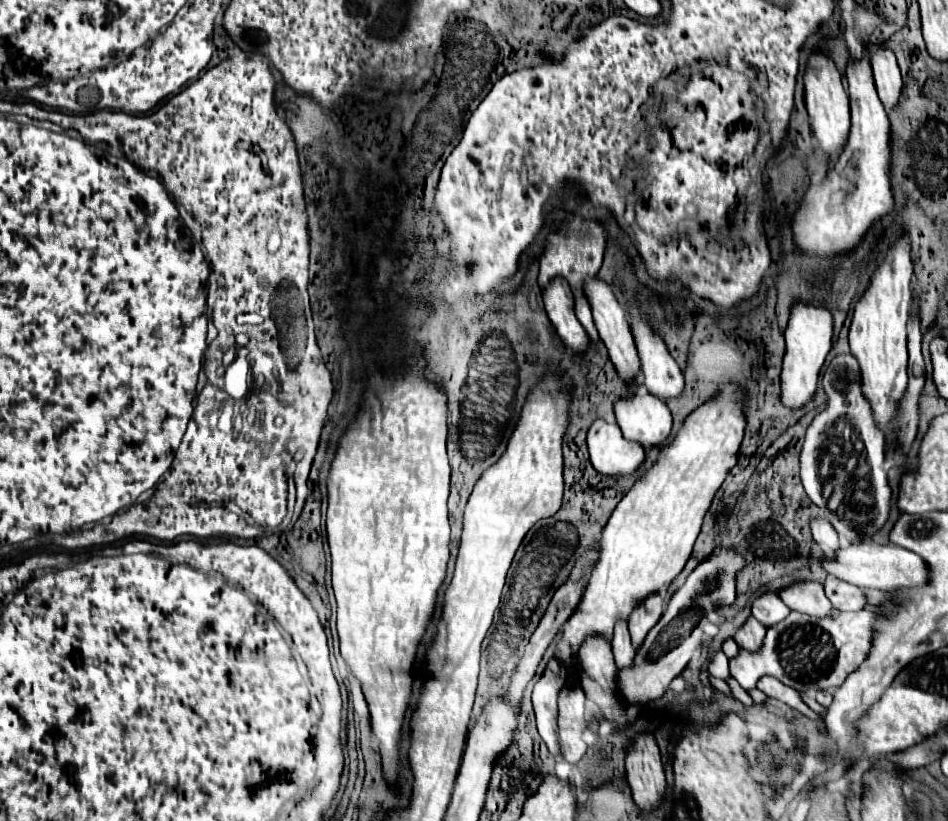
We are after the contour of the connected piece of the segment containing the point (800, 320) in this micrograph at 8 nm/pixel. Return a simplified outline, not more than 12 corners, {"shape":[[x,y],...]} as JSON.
{"shape":[[793,306],[781,404],[815,398],[831,350],[829,310]]}

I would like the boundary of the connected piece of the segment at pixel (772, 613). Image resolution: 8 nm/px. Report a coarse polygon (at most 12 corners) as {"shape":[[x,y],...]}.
{"shape":[[763,594],[751,612],[765,628],[791,610],[777,594]]}

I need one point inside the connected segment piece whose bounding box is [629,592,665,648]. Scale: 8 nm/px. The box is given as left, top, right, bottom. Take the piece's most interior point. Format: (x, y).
(647, 615)

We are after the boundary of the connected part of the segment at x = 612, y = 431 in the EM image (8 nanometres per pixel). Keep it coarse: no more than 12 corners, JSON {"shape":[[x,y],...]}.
{"shape":[[595,420],[587,446],[593,468],[625,478],[645,450],[617,424]]}

